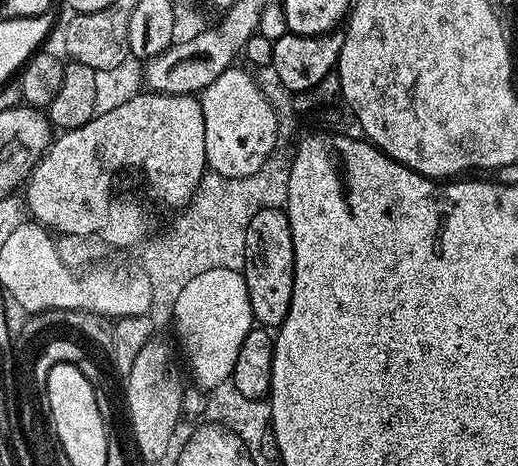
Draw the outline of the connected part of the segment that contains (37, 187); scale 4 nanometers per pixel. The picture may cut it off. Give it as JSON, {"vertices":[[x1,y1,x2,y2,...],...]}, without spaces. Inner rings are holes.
{"vertices":[[143,90,140,96,131,96,128,100,120,102,116,108,111,108,108,112,100,111,89,122,85,122,85,126,77,126,60,131,58,135,52,139,51,145,44,152,43,157,35,162,35,168,31,171,30,176,25,181,25,189,27,188,27,206,26,211,31,211,30,219,52,233,60,232,63,236,96,236,99,240,111,244,112,249,116,248,133,248,141,239,145,239,152,231,151,220,147,216,139,216,139,212,135,208,127,208,134,200,148,200,151,204,164,204,167,208,182,209,190,202,191,196,197,190,198,184,202,180,204,172,208,170,205,154,205,121,202,117,202,106,200,101,194,95,190,96,174,96,173,94,161,94,160,92,152,92]]}

